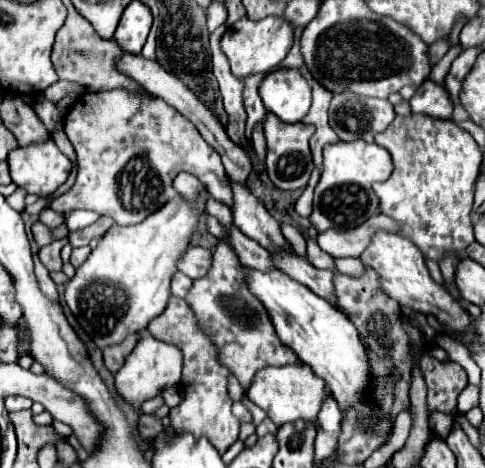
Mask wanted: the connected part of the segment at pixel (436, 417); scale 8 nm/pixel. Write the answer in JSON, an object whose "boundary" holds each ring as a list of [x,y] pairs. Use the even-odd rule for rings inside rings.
{"boundary":[[[435,411],[429,416],[429,425],[441,439],[445,440],[453,425],[453,415],[446,415]]]}

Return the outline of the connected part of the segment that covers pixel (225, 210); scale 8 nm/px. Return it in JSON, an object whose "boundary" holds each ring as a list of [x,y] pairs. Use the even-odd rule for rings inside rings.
{"boundary":[[[210,197],[210,199],[206,201],[206,211],[208,211],[210,215],[214,215],[216,219],[222,219],[222,223],[224,223],[224,225],[230,225],[230,223],[232,223],[230,207],[228,207],[226,203],[222,203],[222,201],[218,201],[218,199],[214,199],[214,197]]]}

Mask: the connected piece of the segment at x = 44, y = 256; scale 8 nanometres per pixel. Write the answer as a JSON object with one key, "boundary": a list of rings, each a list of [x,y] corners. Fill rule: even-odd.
{"boundary":[[[60,239],[60,241],[54,241],[52,245],[46,245],[38,251],[38,257],[42,261],[42,265],[48,269],[48,271],[62,271],[62,259],[60,259],[60,249],[64,247],[68,239]]]}

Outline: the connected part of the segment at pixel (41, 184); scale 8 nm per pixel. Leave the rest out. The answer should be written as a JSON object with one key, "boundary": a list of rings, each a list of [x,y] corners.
{"boundary":[[[52,139],[18,147],[8,155],[12,181],[34,193],[46,197],[54,193],[70,175],[70,159],[56,147]]]}

